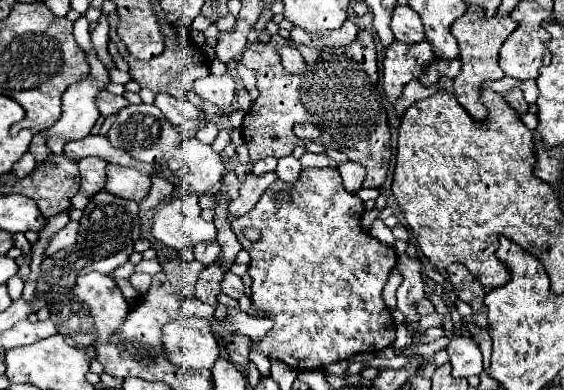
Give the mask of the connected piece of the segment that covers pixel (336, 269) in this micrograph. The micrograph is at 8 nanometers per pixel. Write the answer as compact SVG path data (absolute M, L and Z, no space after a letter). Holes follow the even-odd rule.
M303 168L295 184L273 182L255 208L231 224L239 244L251 254L251 304L263 312L263 318L275 322L261 340L251 340L249 350L259 350L265 358L275 358L301 372L327 370L327 366L347 360L353 354L379 352L395 340L395 324L383 302L383 286L397 264L397 254L393 246L379 242L361 228L363 212L363 200L343 188L337 168ZM281 190L291 194L287 204L275 200L275 194ZM243 228L259 228L261 240L251 242L243 234Z

